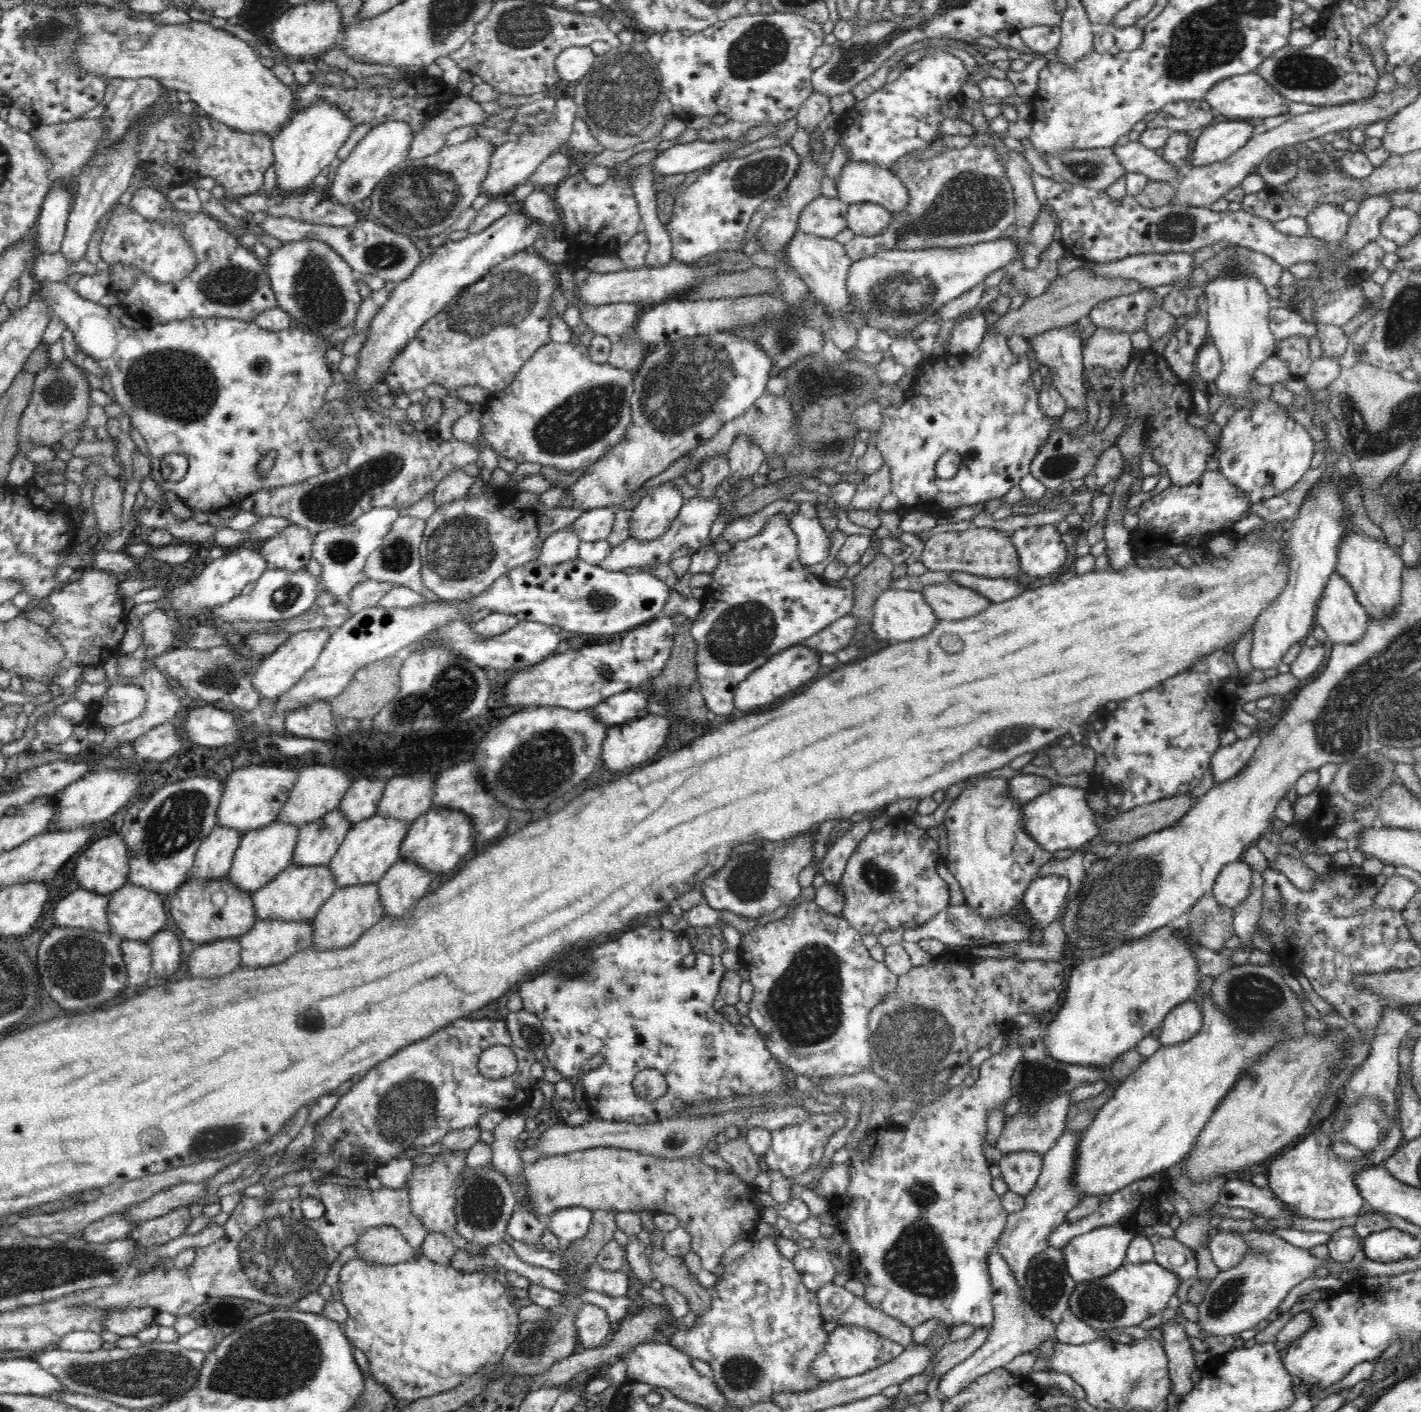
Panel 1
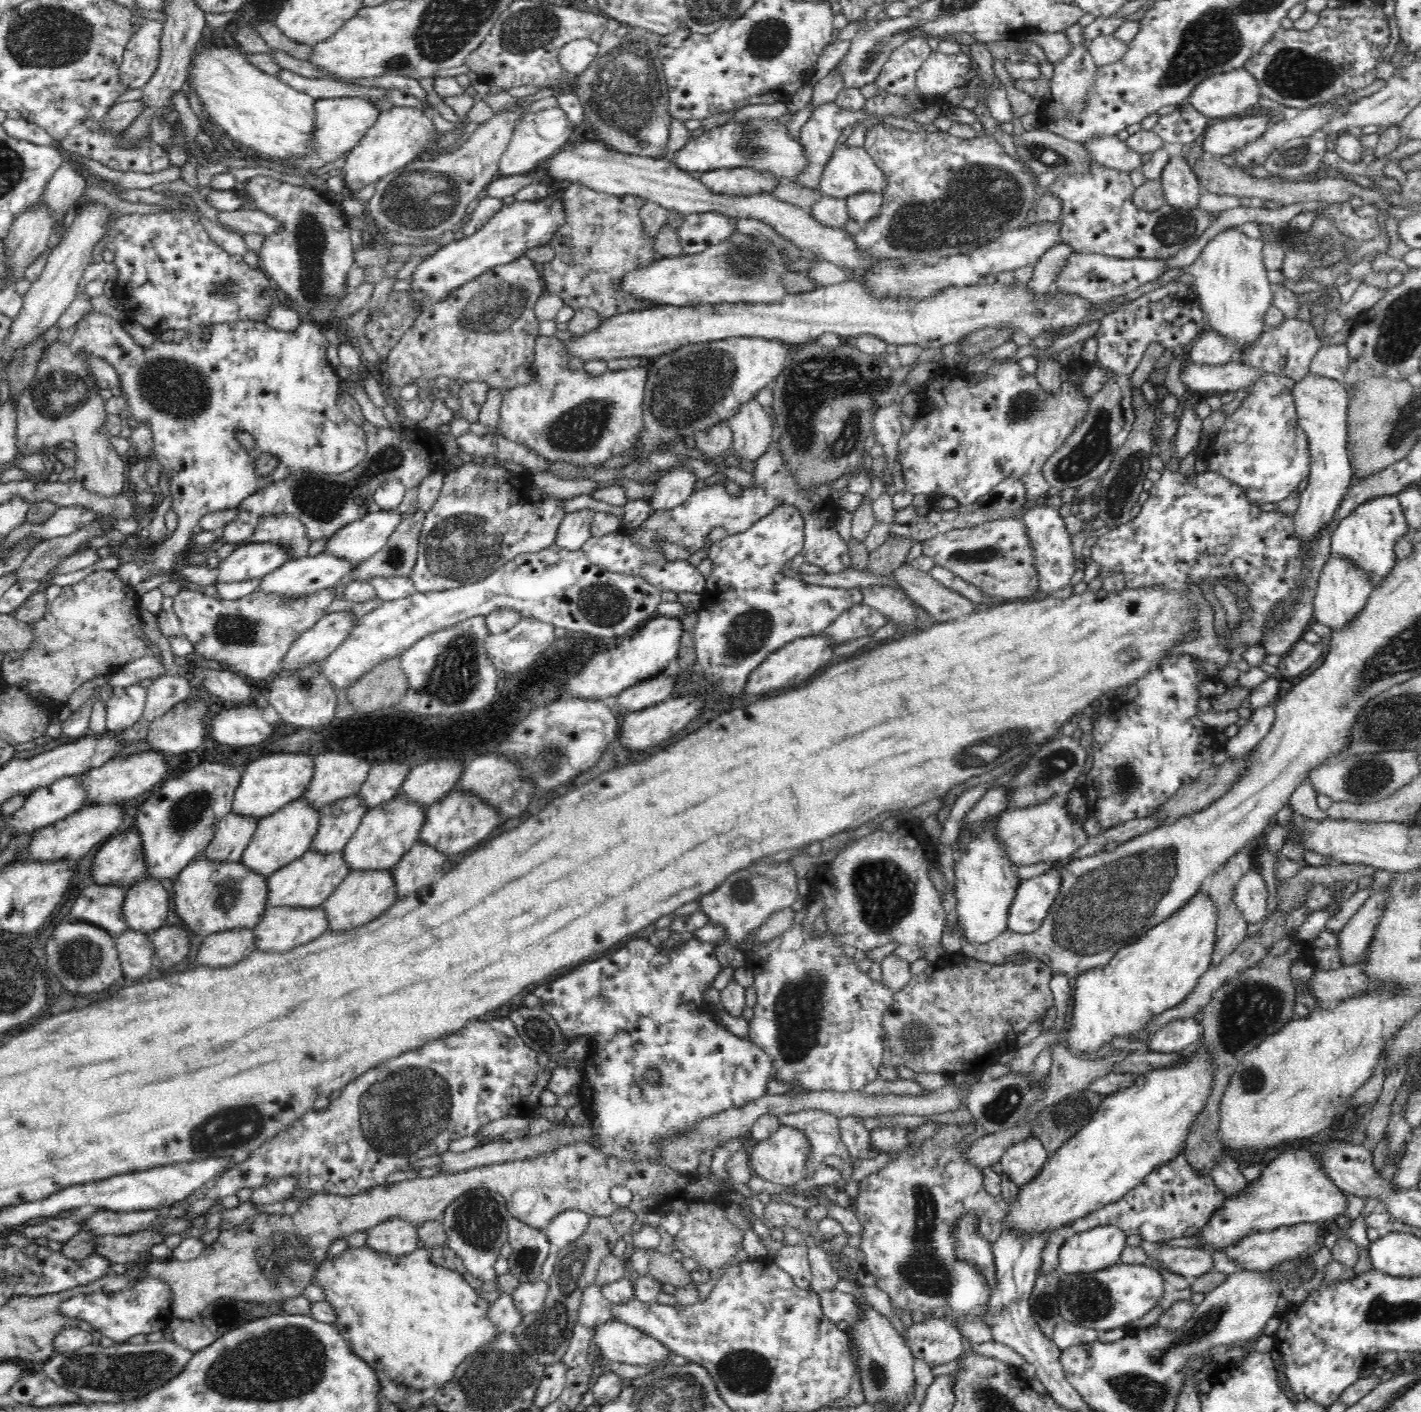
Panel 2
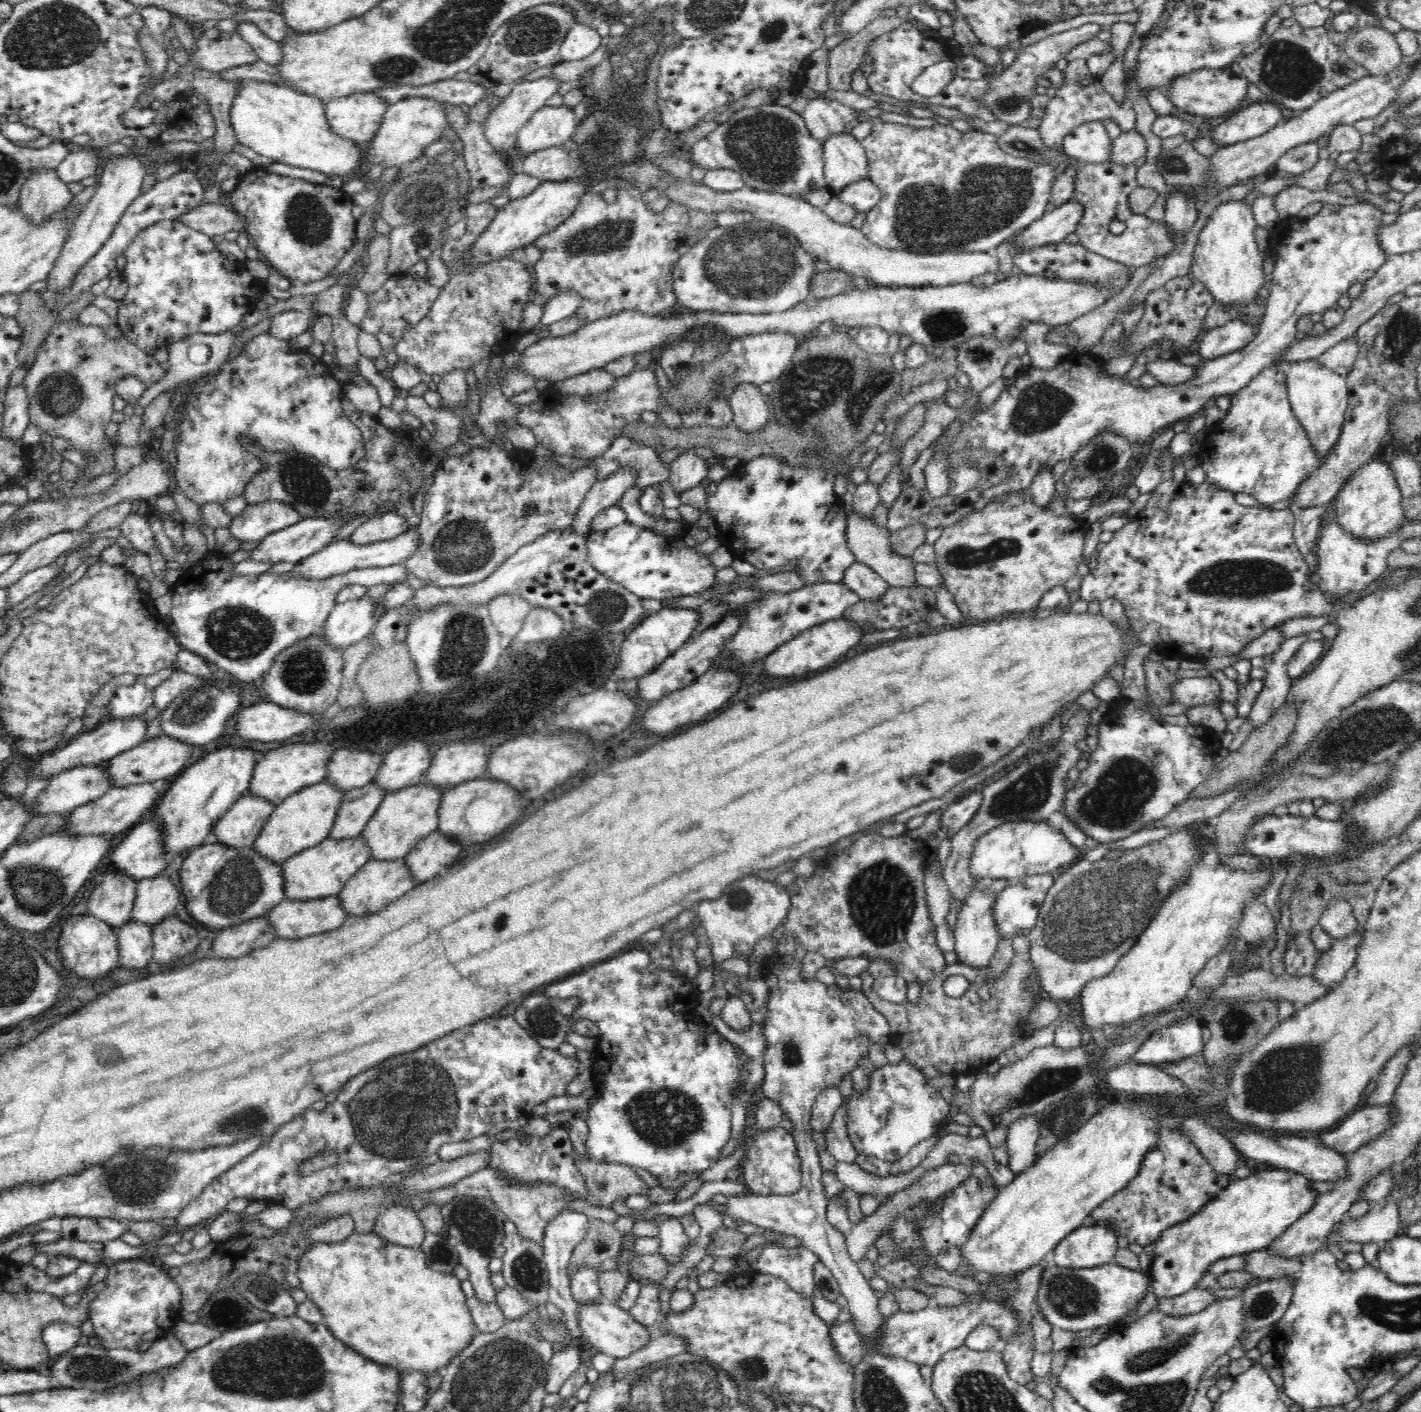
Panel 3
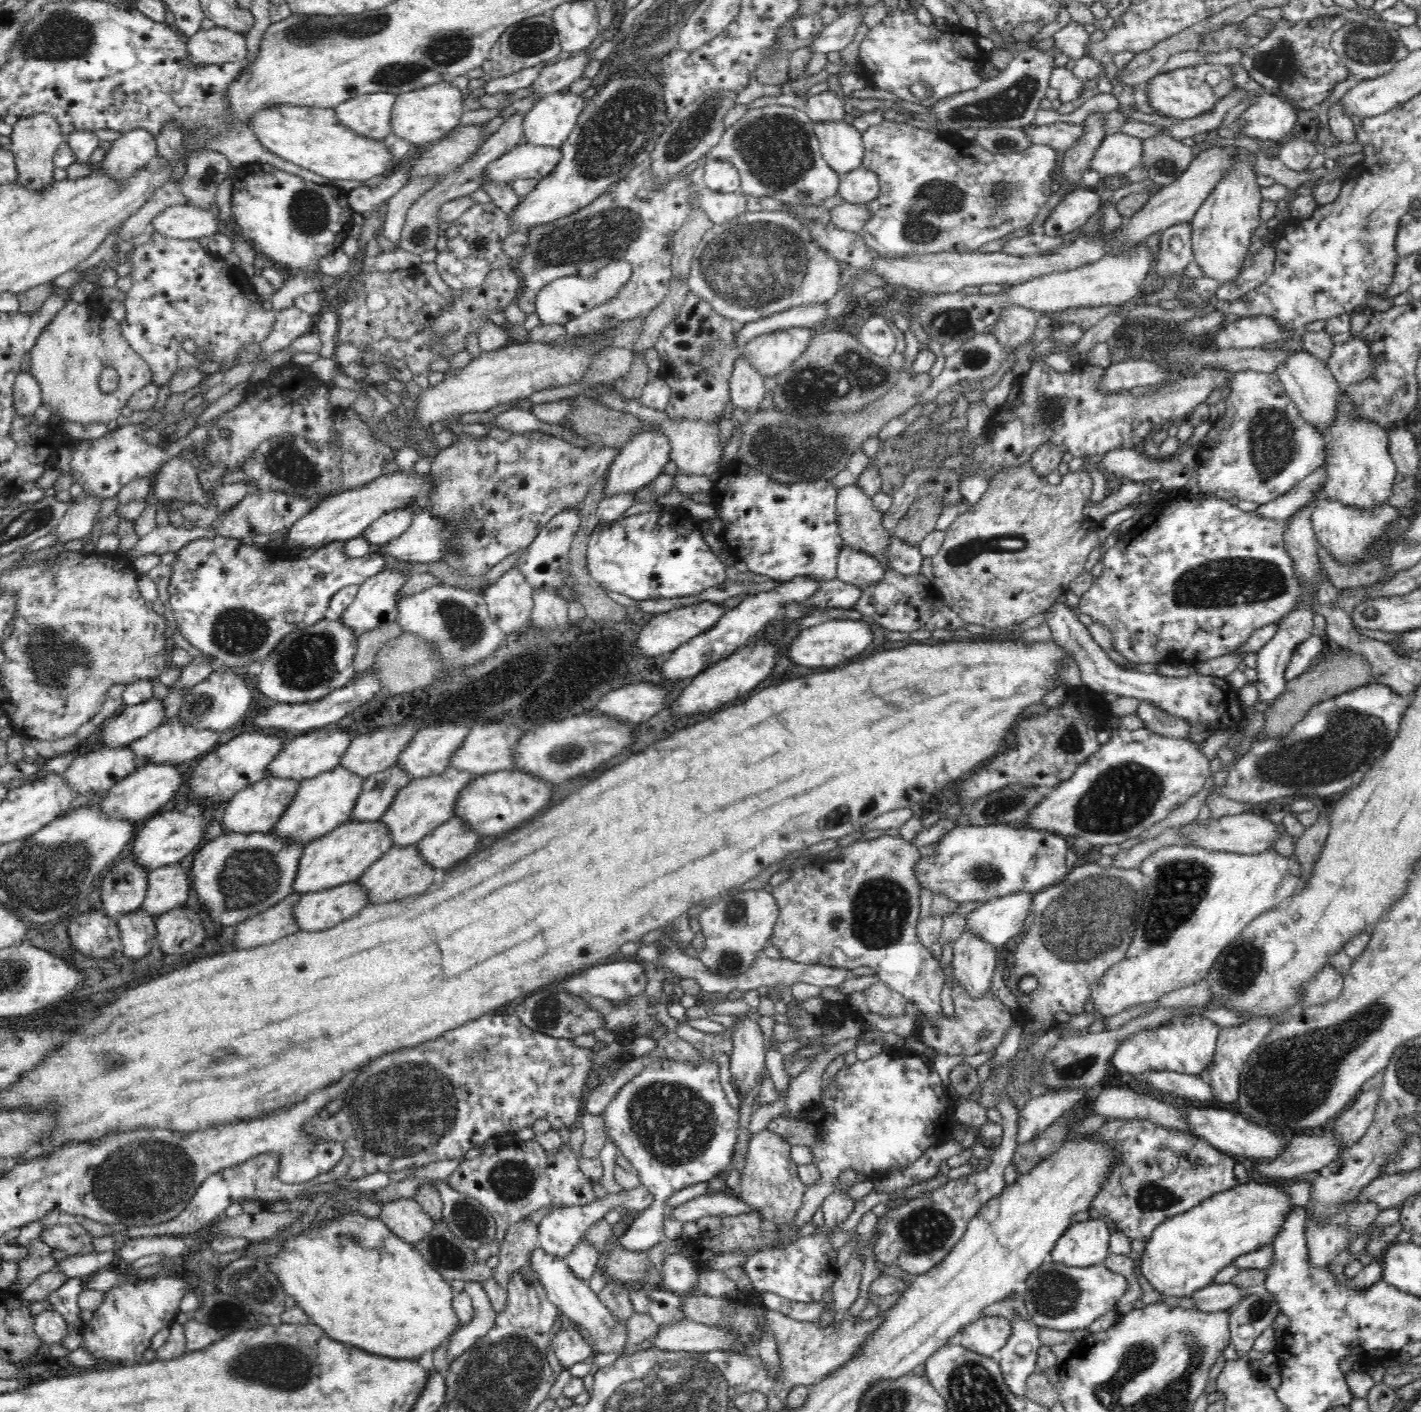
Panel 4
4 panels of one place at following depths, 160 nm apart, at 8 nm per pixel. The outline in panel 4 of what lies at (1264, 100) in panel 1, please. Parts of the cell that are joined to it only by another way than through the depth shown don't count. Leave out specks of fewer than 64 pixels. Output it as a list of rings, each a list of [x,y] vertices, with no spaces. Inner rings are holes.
[[[1202,64],[1168,72],[1160,72],[1149,81],[1146,81],[1141,88],[1146,92],[1148,97],[1147,102],[1156,110],[1156,113],[1160,113],[1164,117],[1182,120],[1195,118],[1208,110],[1212,110],[1214,103],[1219,98],[1232,92],[1236,88],[1236,84],[1228,65]],[[1210,70],[1217,70],[1223,75],[1222,80],[1216,86],[1210,85],[1206,81],[1206,74]]]

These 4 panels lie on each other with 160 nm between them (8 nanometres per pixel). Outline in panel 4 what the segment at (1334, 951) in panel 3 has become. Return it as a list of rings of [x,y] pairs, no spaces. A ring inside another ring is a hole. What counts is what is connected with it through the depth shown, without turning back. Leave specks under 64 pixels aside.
[[[1332,966],[1325,967],[1306,987],[1302,1007],[1322,1007],[1342,995],[1344,975]]]

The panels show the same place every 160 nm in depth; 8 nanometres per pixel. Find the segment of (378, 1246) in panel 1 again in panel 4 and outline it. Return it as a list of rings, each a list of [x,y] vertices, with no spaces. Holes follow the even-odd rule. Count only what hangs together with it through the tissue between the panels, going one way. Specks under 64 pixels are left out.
[[[406,1197],[385,1202],[379,1218],[392,1233],[412,1244],[420,1242],[436,1224],[415,1198]]]

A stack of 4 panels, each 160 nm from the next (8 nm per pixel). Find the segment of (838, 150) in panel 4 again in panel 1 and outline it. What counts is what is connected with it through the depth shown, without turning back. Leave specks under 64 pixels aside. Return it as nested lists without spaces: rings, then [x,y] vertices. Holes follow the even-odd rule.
[[[849,160],[834,184],[838,190],[838,198],[848,204],[874,202],[891,213],[899,213],[907,209],[910,200],[909,190],[904,183],[890,170],[874,163]]]

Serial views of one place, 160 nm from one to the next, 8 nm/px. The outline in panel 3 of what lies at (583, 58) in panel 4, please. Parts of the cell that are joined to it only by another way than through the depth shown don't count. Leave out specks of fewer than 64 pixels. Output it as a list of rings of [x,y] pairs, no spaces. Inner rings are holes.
[[[554,75],[545,76],[532,81],[523,81],[516,84],[511,92],[503,98],[499,106],[491,113],[491,116],[482,123],[485,128],[484,135],[488,143],[502,153],[502,157],[509,160],[516,151],[517,132],[540,108],[546,106],[546,100],[550,100],[556,90],[560,88],[562,81],[558,81]]]

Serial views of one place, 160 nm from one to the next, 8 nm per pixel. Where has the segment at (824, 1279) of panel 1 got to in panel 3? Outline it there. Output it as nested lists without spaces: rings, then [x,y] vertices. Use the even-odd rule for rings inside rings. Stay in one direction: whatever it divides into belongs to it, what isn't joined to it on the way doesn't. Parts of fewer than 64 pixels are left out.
[[[766,1243],[755,1262],[749,1262],[749,1269],[758,1274],[769,1274],[785,1280],[789,1287],[806,1299],[814,1296],[814,1264],[818,1255],[798,1245],[794,1248]]]

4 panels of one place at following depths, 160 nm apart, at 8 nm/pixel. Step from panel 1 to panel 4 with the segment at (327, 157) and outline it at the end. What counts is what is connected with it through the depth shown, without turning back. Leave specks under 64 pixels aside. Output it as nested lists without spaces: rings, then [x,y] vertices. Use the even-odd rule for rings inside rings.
[[[391,92],[356,95],[335,109],[340,124],[359,135],[384,140],[391,131],[391,113],[397,95]]]

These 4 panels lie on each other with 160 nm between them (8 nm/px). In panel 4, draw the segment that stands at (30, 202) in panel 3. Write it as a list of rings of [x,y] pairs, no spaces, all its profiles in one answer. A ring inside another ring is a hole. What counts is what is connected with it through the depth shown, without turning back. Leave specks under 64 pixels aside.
[[[34,114],[28,118],[17,119],[10,133],[9,150],[14,153],[17,166],[17,182],[30,189],[43,189],[54,180],[54,154],[60,144],[66,142],[66,136],[60,132],[60,124],[52,114]]]

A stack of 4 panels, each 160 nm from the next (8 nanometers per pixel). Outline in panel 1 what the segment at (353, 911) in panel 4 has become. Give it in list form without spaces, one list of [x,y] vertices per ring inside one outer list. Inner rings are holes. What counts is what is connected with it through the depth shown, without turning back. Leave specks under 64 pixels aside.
[[[258,917],[247,934],[239,938],[241,966],[254,970],[280,964],[294,954],[306,950],[313,944],[312,921],[282,921]]]

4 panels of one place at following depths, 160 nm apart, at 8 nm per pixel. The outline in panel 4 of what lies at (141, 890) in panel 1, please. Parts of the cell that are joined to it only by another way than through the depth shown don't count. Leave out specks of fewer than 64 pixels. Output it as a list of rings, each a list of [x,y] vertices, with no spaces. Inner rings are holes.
[[[180,863],[155,868],[148,874],[148,888],[142,909],[157,917],[172,910],[172,907],[186,905],[190,887],[188,872]]]

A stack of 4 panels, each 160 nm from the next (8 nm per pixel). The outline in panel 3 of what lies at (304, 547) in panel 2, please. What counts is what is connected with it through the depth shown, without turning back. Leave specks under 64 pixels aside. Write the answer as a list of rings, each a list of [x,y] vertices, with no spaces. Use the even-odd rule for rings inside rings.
[[[278,500],[247,504],[245,510],[234,517],[229,530],[233,538],[241,541],[261,541],[274,532],[297,524],[301,518],[294,507]]]

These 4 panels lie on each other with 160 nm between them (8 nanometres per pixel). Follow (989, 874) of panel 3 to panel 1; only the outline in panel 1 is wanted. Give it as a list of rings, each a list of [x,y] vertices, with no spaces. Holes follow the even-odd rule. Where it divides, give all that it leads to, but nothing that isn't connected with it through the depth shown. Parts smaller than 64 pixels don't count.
[[[1065,785],[1051,786],[1045,793],[1025,802],[1021,806],[1022,824],[1030,838],[1039,844],[1046,852],[1058,852],[1058,850],[1080,849],[1086,842],[1096,838],[1099,834],[1100,825],[1096,824],[1094,810],[1086,803],[1086,795],[1091,789],[1070,787]]]

